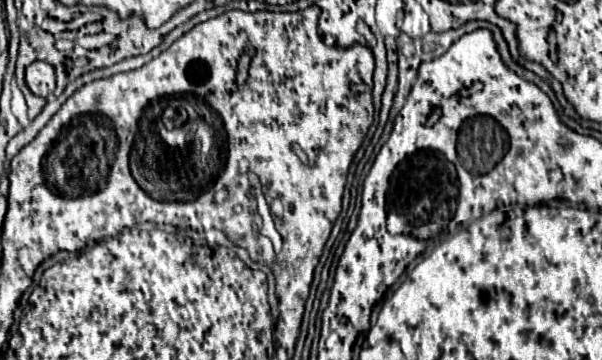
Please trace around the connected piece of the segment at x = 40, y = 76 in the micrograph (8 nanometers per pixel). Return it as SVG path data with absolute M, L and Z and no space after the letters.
M34 61L26 67L26 83L34 95L48 97L56 89L54 67L46 61Z

